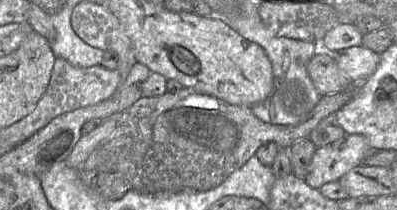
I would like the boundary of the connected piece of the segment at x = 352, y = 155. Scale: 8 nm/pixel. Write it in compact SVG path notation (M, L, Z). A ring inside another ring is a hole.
M346 134L331 144L318 147L314 153L309 173L304 181L309 186L318 190L328 182L338 181L351 169L363 164L370 148L371 146L367 138L360 134Z

